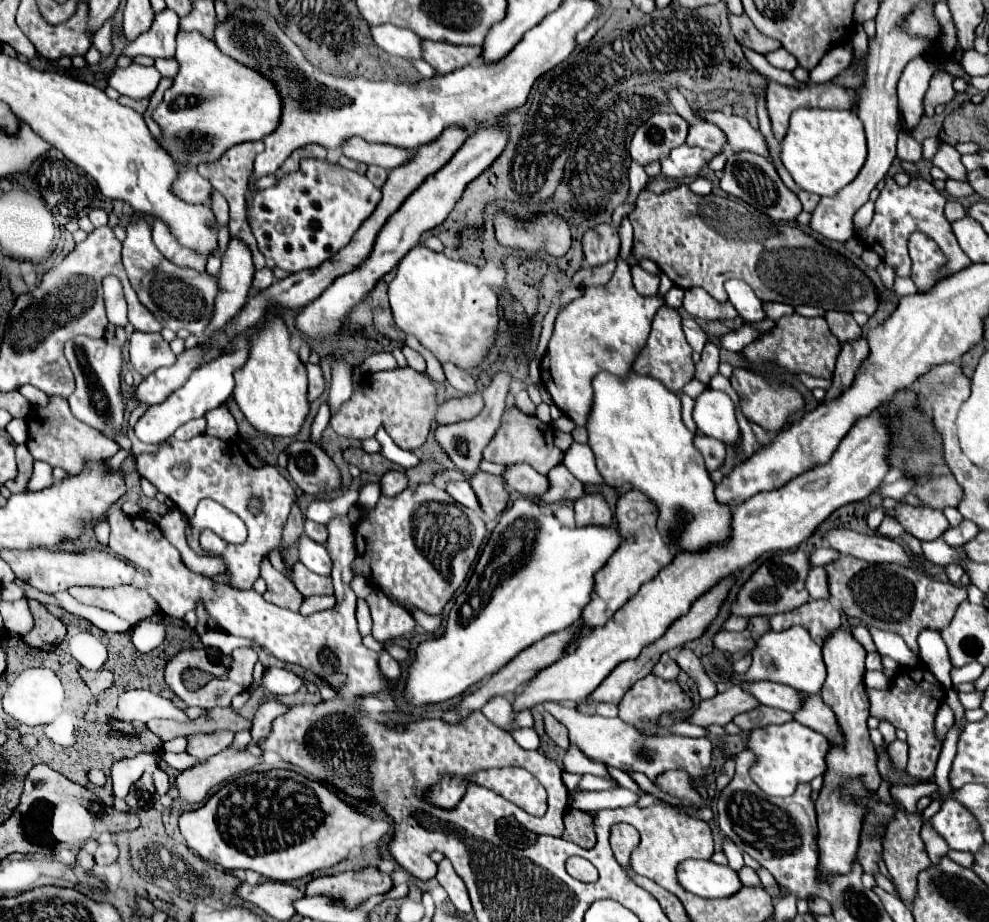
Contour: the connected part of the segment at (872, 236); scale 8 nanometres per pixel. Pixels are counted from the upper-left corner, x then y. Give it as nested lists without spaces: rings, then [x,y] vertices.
[[[886,175],[886,187],[880,191],[880,195],[876,199],[874,219],[868,227],[858,231],[858,237],[866,243],[868,249],[872,249],[874,253],[878,253],[882,257],[882,263],[896,269],[894,271],[896,277],[910,277],[912,259],[908,255],[908,239],[912,233],[920,231],[920,233],[928,235],[930,239],[934,239],[936,245],[942,249],[942,253],[946,257],[942,273],[946,273],[946,275],[958,273],[958,271],[966,269],[972,261],[964,255],[964,251],[960,251],[960,245],[956,243],[950,223],[944,217],[944,203],[946,203],[946,197],[940,191],[936,191],[934,185],[926,179],[922,179],[920,175],[912,177],[906,187],[900,187],[890,175]]]

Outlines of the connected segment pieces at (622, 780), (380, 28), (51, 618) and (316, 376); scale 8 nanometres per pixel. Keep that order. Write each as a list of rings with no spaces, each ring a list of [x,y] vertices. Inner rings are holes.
[[[607,765],[606,768],[610,771],[610,775],[612,775],[612,777],[618,777],[618,783],[620,783],[622,787],[628,787],[628,789],[638,789],[638,785],[630,779],[630,775],[628,775],[628,773],[624,773],[624,771],[616,771],[616,769],[612,769],[612,767]]]
[[[372,25],[370,37],[374,43],[384,49],[386,53],[400,55],[400,57],[414,57],[420,59],[420,37],[410,29],[402,29],[396,25]]]
[[[30,605],[30,609],[34,615],[34,629],[24,635],[24,643],[42,651],[58,647],[66,637],[66,625],[44,605]]]
[[[306,363],[306,369],[308,369],[308,401],[312,403],[314,399],[318,399],[324,391],[324,377],[322,377],[322,371],[320,371],[320,365],[312,365],[312,363]]]

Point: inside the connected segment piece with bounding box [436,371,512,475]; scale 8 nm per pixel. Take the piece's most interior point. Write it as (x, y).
(464, 441)

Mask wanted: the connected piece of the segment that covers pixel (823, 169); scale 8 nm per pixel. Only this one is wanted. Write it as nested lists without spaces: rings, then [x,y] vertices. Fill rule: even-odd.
[[[798,109],[790,117],[780,159],[804,191],[832,197],[854,181],[866,161],[866,135],[862,123],[850,109]]]

